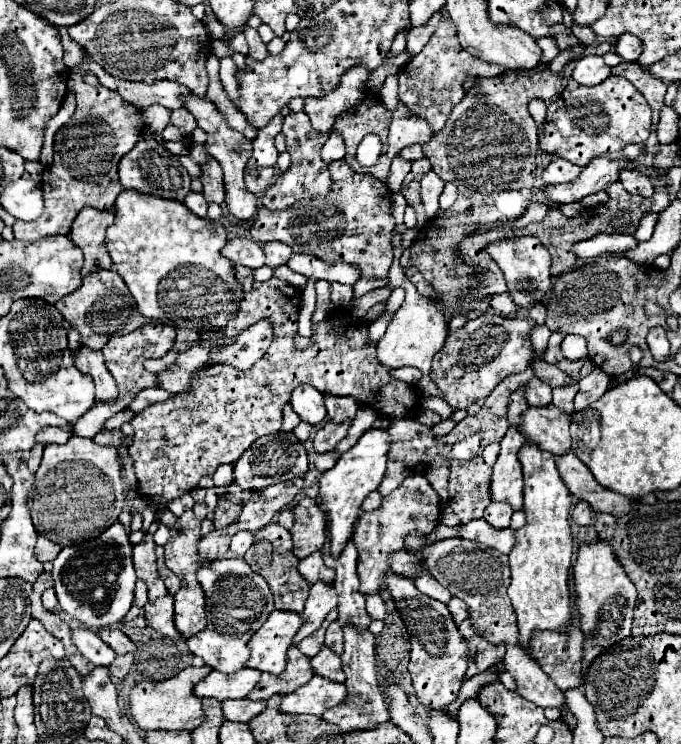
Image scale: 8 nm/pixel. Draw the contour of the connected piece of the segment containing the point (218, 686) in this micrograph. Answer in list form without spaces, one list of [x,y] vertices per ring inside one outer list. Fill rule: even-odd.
[[[239,669],[237,673],[221,673],[211,671],[203,681],[199,681],[193,689],[197,697],[215,697],[219,701],[225,699],[243,699],[257,685],[261,673],[257,669]]]

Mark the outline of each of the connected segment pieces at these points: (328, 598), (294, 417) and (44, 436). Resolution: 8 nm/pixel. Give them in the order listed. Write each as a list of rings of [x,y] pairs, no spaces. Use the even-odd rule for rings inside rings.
[[[317,581],[317,585],[311,585],[309,599],[305,603],[305,611],[301,613],[303,625],[293,639],[293,645],[297,645],[301,639],[317,631],[323,619],[327,617],[327,613],[335,607],[337,607],[337,591],[333,589],[333,585],[325,585],[325,581]]]
[[[285,405],[283,407],[283,422],[282,422],[282,430],[289,432],[293,431],[293,427],[299,423],[301,419],[299,419],[299,415],[291,409],[291,405]]]
[[[45,427],[41,429],[41,433],[37,433],[37,443],[43,443],[43,445],[49,445],[49,443],[65,443],[73,433],[67,433],[59,427]]]

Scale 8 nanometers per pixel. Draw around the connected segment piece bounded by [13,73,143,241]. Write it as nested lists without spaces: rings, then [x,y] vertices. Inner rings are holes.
[[[69,73],[67,89],[77,99],[77,109],[55,135],[55,161],[41,177],[41,189],[45,199],[43,215],[33,223],[17,221],[13,225],[15,239],[37,241],[49,235],[67,235],[77,213],[91,205],[97,209],[111,209],[121,193],[117,165],[125,153],[133,149],[143,131],[141,111],[121,99],[105,87],[91,87],[83,81],[83,75]]]

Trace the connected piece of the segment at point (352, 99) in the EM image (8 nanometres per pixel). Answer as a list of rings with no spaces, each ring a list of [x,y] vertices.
[[[355,65],[353,69],[349,69],[349,73],[345,73],[345,77],[341,77],[341,85],[337,85],[333,93],[327,93],[325,97],[307,97],[305,99],[305,113],[309,115],[315,131],[325,135],[331,129],[333,119],[337,115],[357,105],[359,97],[365,91],[369,73],[371,71],[367,71],[363,65]]]

